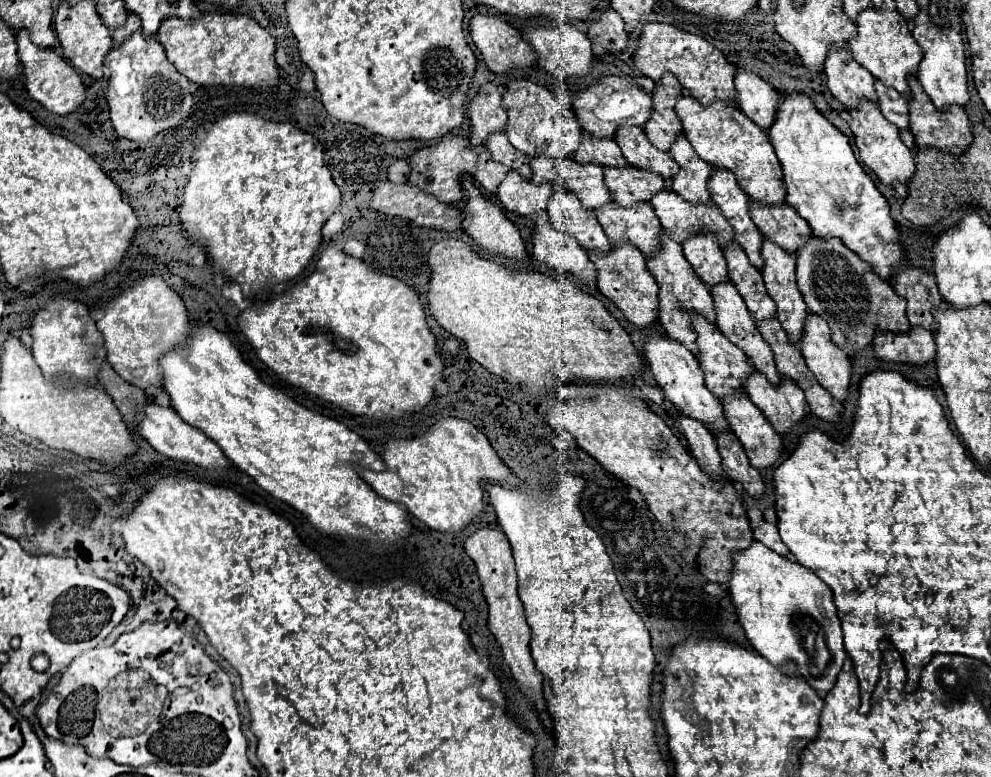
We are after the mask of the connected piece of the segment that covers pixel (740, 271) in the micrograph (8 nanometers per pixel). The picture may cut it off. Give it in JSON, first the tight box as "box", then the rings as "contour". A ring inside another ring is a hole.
{"box":[722,241,776,321],"contour":[[[732,241],[722,251],[728,263],[728,277],[738,287],[738,293],[744,297],[746,307],[752,313],[754,321],[774,317],[776,303],[768,295],[760,271],[748,261],[744,249]]]}

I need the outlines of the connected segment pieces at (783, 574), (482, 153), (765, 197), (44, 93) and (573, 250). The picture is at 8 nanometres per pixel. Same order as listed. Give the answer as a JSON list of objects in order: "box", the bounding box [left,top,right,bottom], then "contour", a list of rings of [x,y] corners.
[{"box":[728,541,846,695],"contour":[[[752,541],[750,547],[746,549],[736,549],[730,551],[732,559],[732,569],[730,569],[730,581],[728,581],[728,591],[730,599],[736,607],[738,619],[746,631],[746,637],[750,645],[764,655],[766,659],[774,661],[774,665],[782,665],[782,661],[792,659],[798,663],[798,671],[802,677],[820,693],[824,695],[830,691],[830,687],[836,681],[838,671],[842,669],[846,661],[846,651],[842,643],[842,631],[840,631],[840,619],[836,615],[836,607],[832,601],[832,591],[818,579],[818,575],[796,563],[794,559],[780,555],[766,547],[764,543]]]},{"box":[408,133,508,203],"contour":[[[454,133],[444,135],[434,145],[416,149],[408,157],[408,163],[412,169],[408,181],[412,185],[420,187],[424,193],[434,195],[442,203],[454,203],[454,201],[462,199],[462,183],[466,177],[470,177],[476,185],[480,185],[484,195],[490,195],[490,193],[494,193],[494,187],[498,187],[498,183],[504,179],[504,175],[508,171],[506,165],[492,159],[490,151],[484,145],[474,147],[474,145],[470,145],[470,141],[466,137],[454,135]]]},{"box":[676,93,786,203],"contour":[[[682,93],[676,101],[676,115],[682,121],[684,135],[692,143],[694,151],[710,165],[730,169],[742,191],[752,199],[762,203],[782,203],[786,195],[784,175],[780,169],[780,161],[774,153],[770,137],[762,127],[758,127],[742,109],[730,105],[728,101],[714,101],[712,105],[702,105],[690,93]]]},{"box":[16,29,84,115],"contour":[[[20,29],[16,33],[16,45],[18,45],[18,59],[22,67],[22,77],[26,81],[26,89],[34,101],[44,105],[48,111],[58,115],[72,113],[82,101],[84,101],[84,87],[80,75],[54,51],[46,47],[38,47],[28,39],[26,29]]]},{"box":[532,211,596,285],"contour":[[[536,211],[532,219],[536,223],[532,241],[534,257],[560,273],[574,273],[580,281],[594,285],[596,267],[578,241],[568,233],[556,231],[546,211]]]}]

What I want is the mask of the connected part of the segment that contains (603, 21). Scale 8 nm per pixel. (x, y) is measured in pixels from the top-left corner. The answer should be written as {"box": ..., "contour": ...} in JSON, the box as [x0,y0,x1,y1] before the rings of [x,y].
{"box":[588,9,628,51],"contour":[[[614,9],[602,11],[600,17],[592,25],[588,25],[588,39],[608,51],[622,51],[628,39],[622,17]]]}

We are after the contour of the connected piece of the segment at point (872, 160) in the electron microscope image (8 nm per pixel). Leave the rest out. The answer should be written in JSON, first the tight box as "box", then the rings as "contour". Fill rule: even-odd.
{"box":[842,99,914,185],"contour":[[[860,99],[856,109],[846,109],[842,115],[850,123],[856,147],[860,151],[860,159],[880,177],[882,183],[886,183],[886,185],[892,185],[894,181],[906,183],[912,177],[914,159],[910,155],[910,149],[902,143],[898,129],[890,121],[886,121],[886,117],[880,113],[880,107],[874,101]]]}

